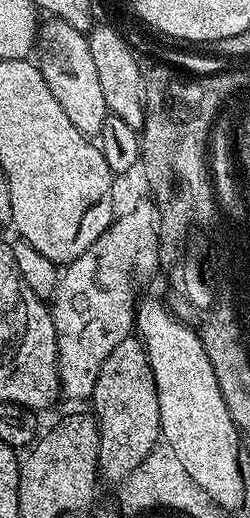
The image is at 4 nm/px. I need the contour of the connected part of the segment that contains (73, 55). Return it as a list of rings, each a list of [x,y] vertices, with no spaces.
[[[51,17],[44,24],[40,24],[35,49],[35,62],[39,71],[65,115],[83,134],[90,137],[100,134],[108,112],[105,95],[102,94],[101,83],[98,82],[97,67],[94,66],[88,36],[63,20]]]

